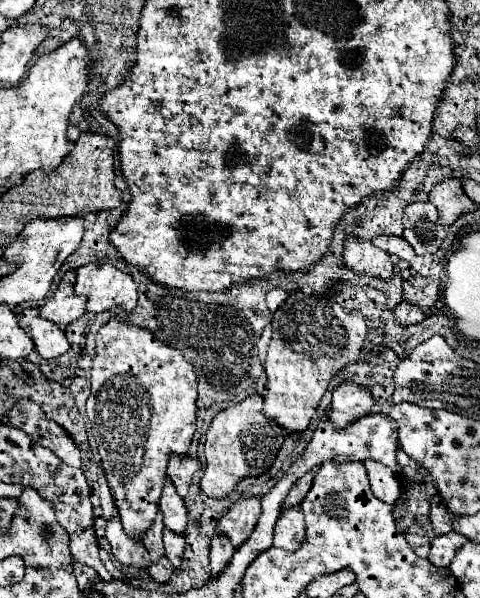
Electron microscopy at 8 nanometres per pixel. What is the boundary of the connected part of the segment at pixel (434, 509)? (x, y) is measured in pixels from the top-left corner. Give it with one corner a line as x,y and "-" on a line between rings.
433,496
433,500
429,500
429,504
431,504
429,520
431,520
433,530
437,532
437,536
449,534
453,530
451,528
451,516
449,516
449,512
445,512
445,506
441,504
441,498
439,496

